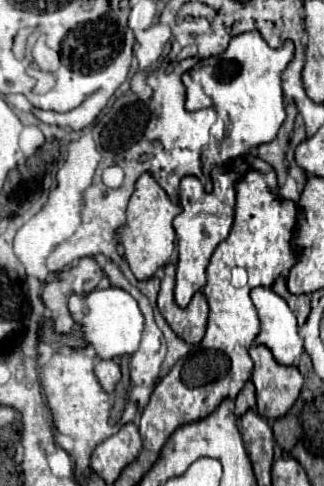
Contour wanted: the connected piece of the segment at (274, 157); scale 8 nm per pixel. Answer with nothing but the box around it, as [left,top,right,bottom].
[258,101,298,187]

